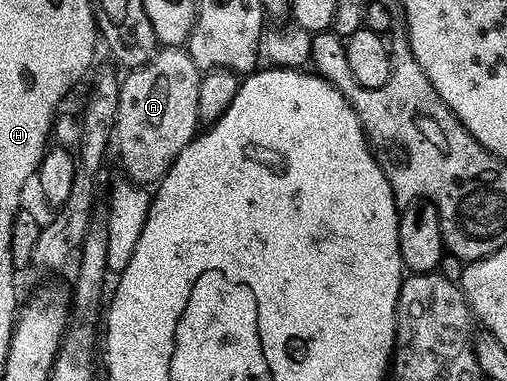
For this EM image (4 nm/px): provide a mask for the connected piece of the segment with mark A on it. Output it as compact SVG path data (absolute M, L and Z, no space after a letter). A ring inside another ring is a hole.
M164 47L157 50L144 67L131 68L121 78L118 93L118 109L114 128L114 147L120 150L120 159L124 162L124 171L129 180L141 185L155 185L164 178L170 165L186 149L191 139L198 134L198 85L201 70L188 55L187 50L178 47Z

